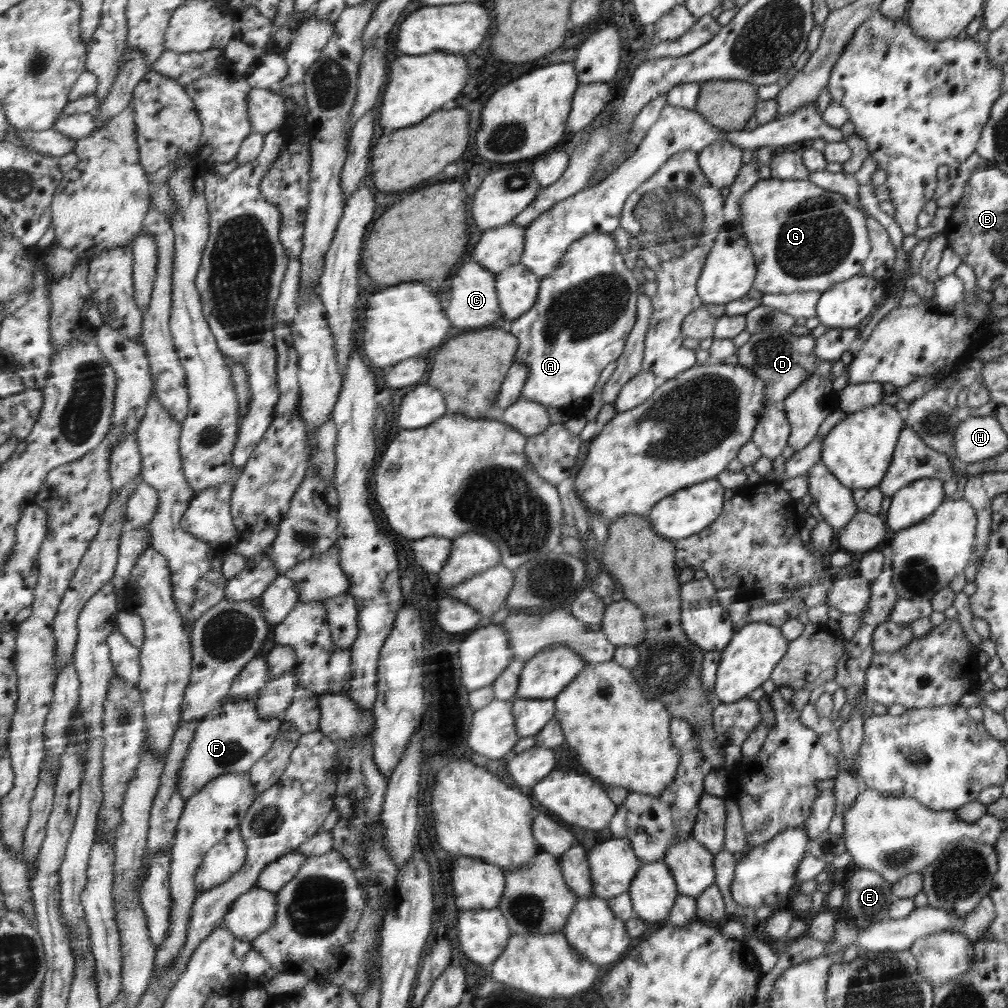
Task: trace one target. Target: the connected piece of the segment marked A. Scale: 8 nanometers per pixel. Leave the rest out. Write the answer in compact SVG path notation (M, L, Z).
M598 231L598 234L590 233L590 238L581 239L582 242L578 241L578 246L574 246L574 250L566 254L566 258L562 257L562 268L557 269L558 274L552 273L542 278L537 304L507 326L510 333L517 335L520 340L514 364L526 363L530 367L528 380L522 388L522 396L542 403L547 408L560 408L566 404L578 404L582 400L588 400L596 386L596 378L600 376L598 372L602 372L610 362L618 360L622 350L625 350L624 342L628 342L626 336L628 332L632 332L636 322L638 280L634 278L632 270L624 266L624 258L618 252L614 235Z

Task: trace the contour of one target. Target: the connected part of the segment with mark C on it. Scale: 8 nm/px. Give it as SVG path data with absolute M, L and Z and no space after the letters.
M468 262L450 280L452 284L448 288L452 290L450 290L450 306L446 308L446 314L450 314L454 328L460 328L460 330L488 328L492 327L498 318L504 317L501 311L500 296L497 294L497 277L492 271L488 271L476 262Z

